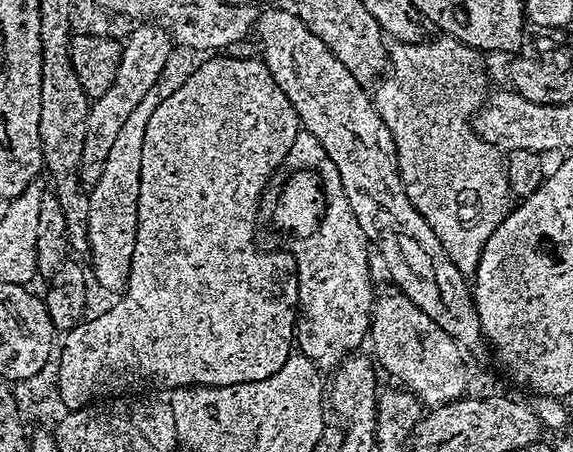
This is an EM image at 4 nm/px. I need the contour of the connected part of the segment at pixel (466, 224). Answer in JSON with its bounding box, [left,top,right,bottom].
[372,35,512,275]

